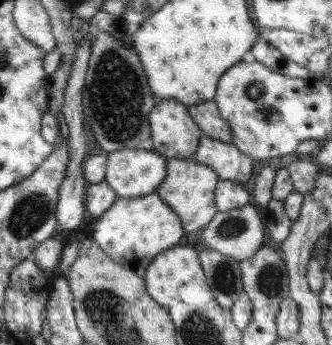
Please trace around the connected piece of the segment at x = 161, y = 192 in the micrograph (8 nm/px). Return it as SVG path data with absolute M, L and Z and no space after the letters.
M176 157L167 158L164 181L158 186L156 193L178 215L184 232L192 238L198 230L208 225L217 213L215 207L215 189L219 182L216 172L208 165L202 165L191 159Z

